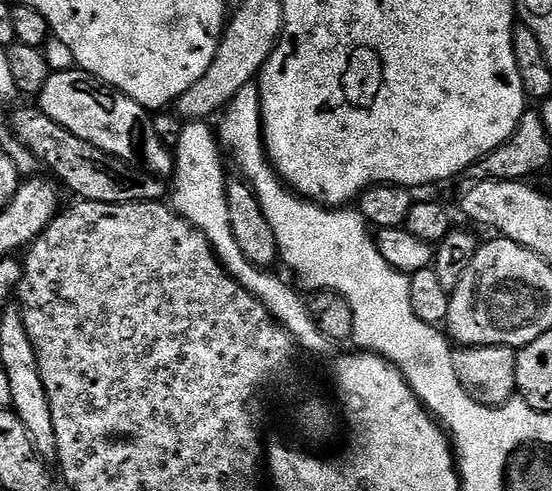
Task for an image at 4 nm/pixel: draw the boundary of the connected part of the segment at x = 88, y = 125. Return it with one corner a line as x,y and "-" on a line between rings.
79,68
66,72
51,71
46,84
42,84
40,89
38,109
50,116
54,124
62,124
66,132
74,132
78,140
86,140
86,144
94,144
94,148
102,148
102,152
141,166
143,170
157,174
159,178
169,177
173,151
162,144
162,140
158,140
152,114
121,90
98,81
93,74

